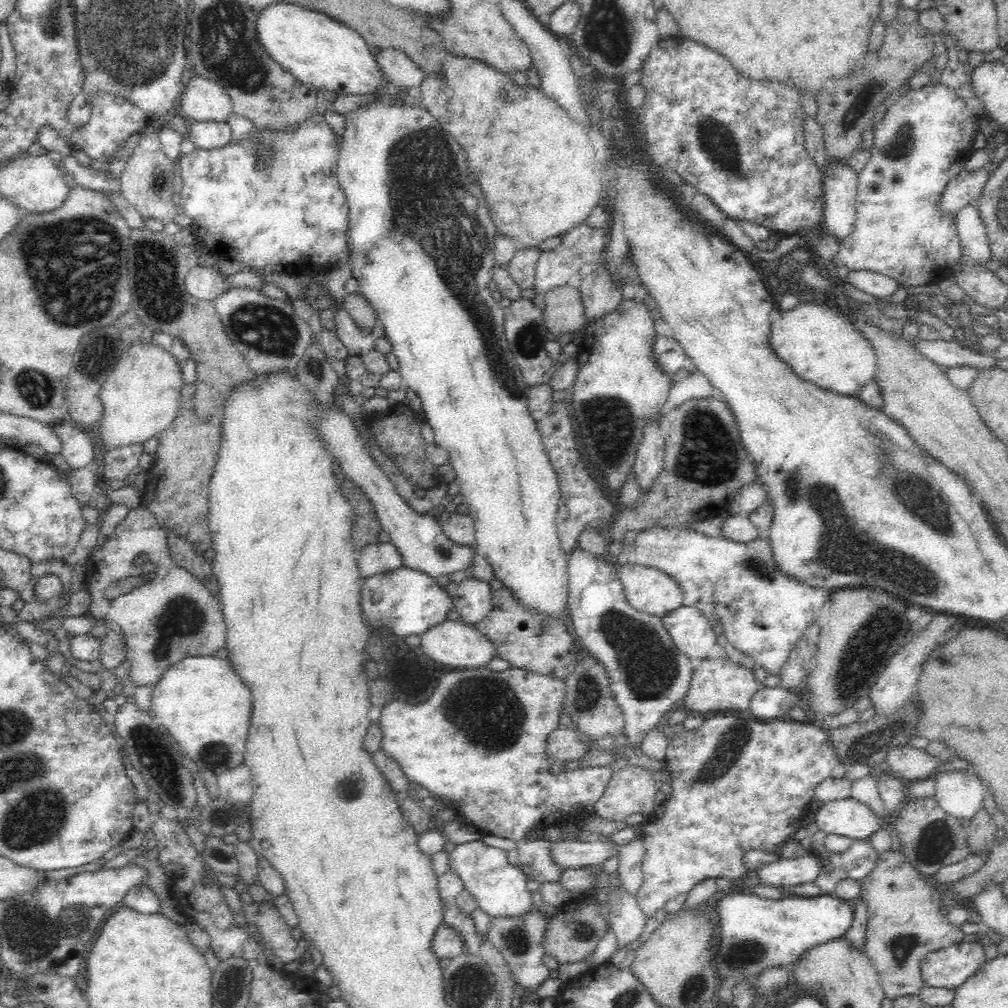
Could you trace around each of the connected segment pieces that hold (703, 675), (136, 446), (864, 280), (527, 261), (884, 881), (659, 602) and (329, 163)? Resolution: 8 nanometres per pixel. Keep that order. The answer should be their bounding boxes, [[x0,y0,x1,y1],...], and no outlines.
[[684,657,763,714],[100,443,144,480],[846,269,900,300],[506,248,541,289],[858,848,964,1000],[616,564,683,617],[178,111,350,278]]

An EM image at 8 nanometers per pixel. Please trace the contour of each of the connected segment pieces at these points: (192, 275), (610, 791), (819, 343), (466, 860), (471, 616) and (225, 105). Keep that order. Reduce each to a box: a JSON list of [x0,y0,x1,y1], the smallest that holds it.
[[185,266,228,302],[592,765,658,822],[772,299,877,396],[448,841,535,919],[454,576,493,624],[181,76,233,121]]

